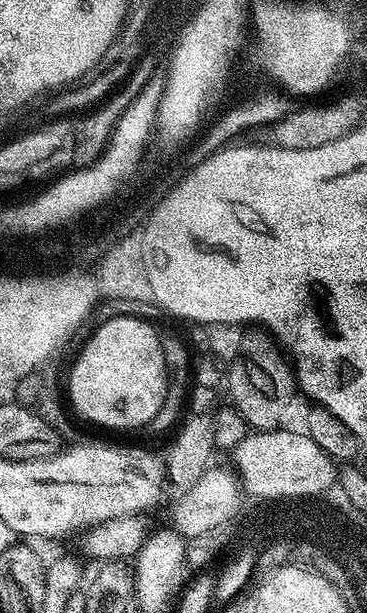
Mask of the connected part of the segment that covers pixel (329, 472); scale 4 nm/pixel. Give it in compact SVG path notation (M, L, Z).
M280 428L278 430L256 430L249 432L245 436L245 440L241 440L241 444L237 444L239 449L238 455L242 465L242 471L246 475L246 480L250 483L251 490L258 491L259 494L281 493L281 494L307 494L312 491L316 495L326 495L326 490L331 485L336 485L337 469L336 463L325 452L321 452L321 448L317 448L317 444L313 444L313 440L305 432L299 434L295 430L286 430Z

